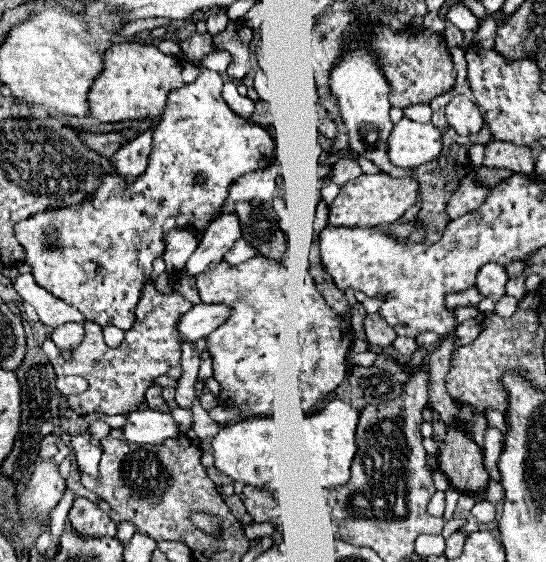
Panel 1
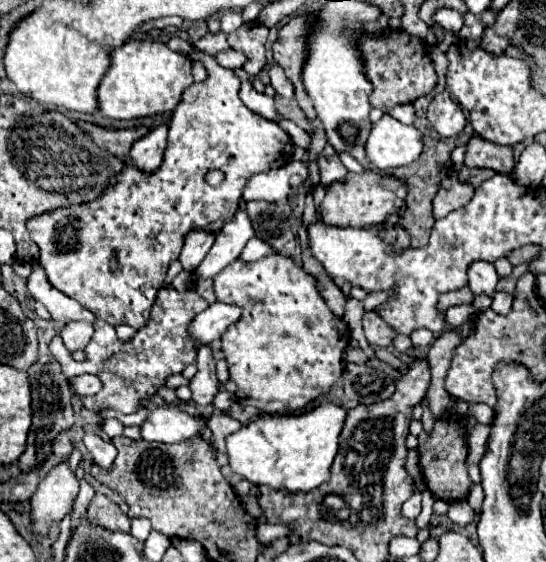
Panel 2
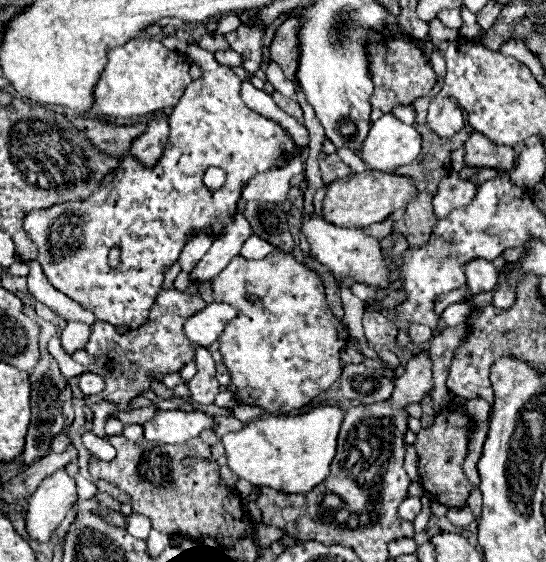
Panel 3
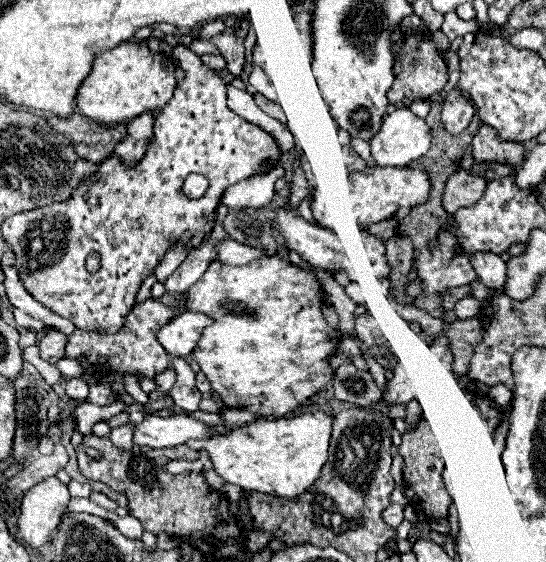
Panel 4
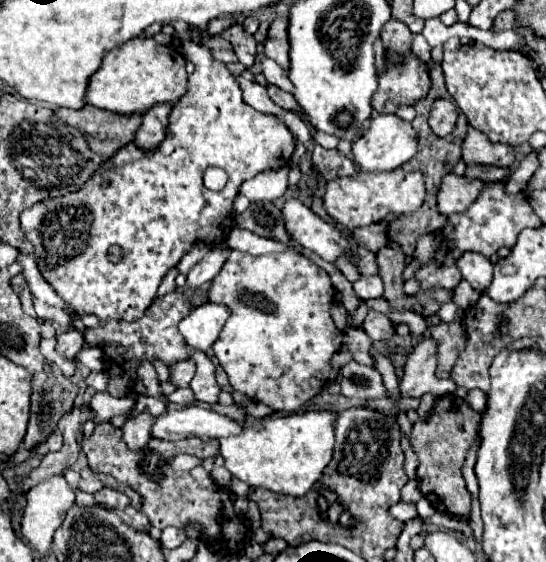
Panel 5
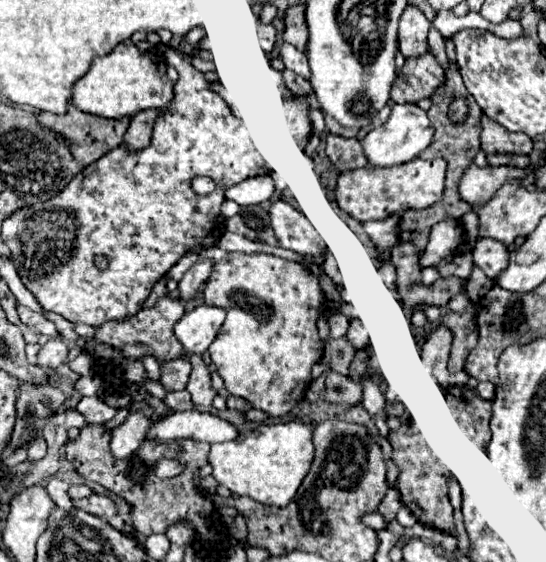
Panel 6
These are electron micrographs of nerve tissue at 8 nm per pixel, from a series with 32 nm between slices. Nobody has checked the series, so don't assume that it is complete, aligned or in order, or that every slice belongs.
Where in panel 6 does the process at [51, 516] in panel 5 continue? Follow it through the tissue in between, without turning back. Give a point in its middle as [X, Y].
[29, 515]

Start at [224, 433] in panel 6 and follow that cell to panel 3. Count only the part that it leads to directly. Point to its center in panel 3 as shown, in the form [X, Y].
[178, 427]

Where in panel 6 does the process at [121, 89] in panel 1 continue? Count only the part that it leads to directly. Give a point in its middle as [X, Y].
[130, 80]

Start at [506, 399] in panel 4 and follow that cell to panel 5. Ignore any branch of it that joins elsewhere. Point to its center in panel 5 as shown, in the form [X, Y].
[477, 399]

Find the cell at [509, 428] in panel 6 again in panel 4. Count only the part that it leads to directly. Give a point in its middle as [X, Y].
[540, 525]

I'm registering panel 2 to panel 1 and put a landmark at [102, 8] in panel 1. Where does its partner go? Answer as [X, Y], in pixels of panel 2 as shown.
[113, 8]

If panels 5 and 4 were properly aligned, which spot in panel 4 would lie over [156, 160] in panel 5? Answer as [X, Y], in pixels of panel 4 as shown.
[138, 167]

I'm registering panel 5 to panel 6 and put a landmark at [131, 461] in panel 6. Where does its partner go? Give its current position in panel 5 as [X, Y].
[144, 454]

